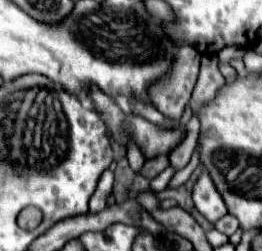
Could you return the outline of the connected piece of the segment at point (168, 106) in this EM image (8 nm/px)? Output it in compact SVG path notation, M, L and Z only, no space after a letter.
M182 46L172 62L172 74L152 86L148 98L168 120L178 120L190 102L200 68L200 54L192 46Z

